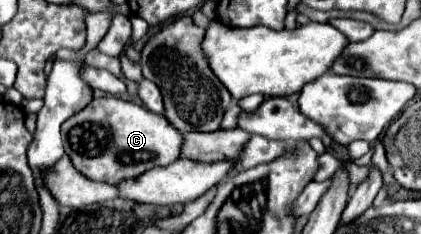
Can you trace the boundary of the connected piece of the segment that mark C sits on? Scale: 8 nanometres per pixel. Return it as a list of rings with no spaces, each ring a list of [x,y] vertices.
[[[114,96],[96,98],[82,112],[68,118],[62,124],[62,136],[64,150],[72,164],[84,176],[108,184],[138,178],[156,166],[168,166],[180,160],[184,144],[184,134],[178,132],[164,114],[152,114],[136,102]]]

